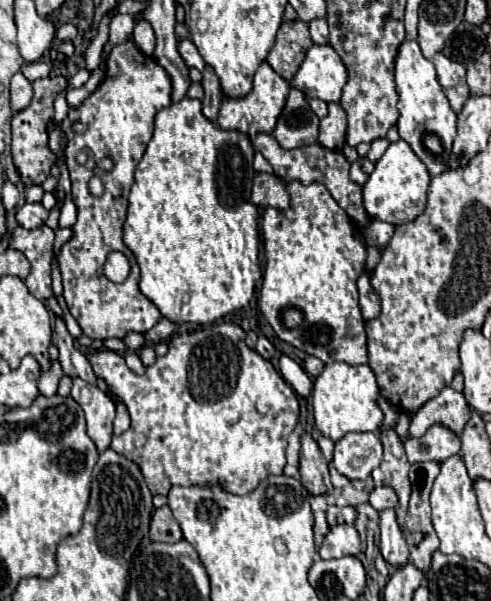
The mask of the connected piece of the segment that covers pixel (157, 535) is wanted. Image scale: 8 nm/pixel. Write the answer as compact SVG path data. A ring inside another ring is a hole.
M168 505L154 511L152 523L150 523L150 539L162 541L162 543L176 543L182 539L182 531L174 521Z

